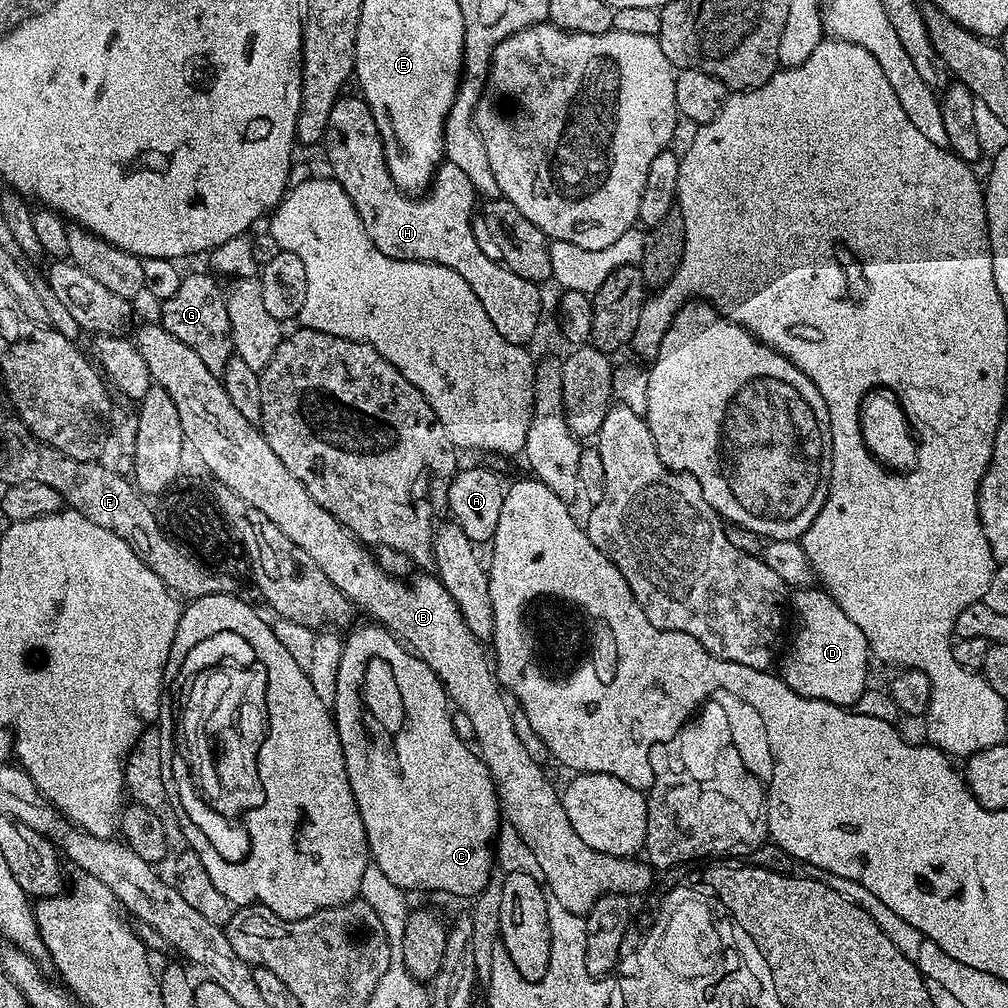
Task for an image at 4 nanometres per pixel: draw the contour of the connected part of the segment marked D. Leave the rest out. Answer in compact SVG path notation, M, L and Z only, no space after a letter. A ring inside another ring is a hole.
M820 586L795 589L790 596L790 612L796 615L796 633L784 656L782 679L786 686L806 698L841 706L855 705L852 703L868 684L870 653L862 630L846 618L842 606Z

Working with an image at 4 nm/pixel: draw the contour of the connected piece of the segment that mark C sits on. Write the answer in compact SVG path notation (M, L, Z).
M368 622L365 628L355 628L347 633L349 636L343 637L342 662L338 662L338 694L330 707L336 717L338 738L342 742L342 754L346 758L346 774L350 778L350 790L354 790L354 802L358 802L358 814L362 814L362 826L366 830L371 863L376 864L378 870L382 870L382 874L386 874L386 878L390 878L390 882L394 882L394 886L398 886L405 893L449 892L452 896L475 898L494 875L494 849L502 823L500 800L496 796L496 787L490 770L454 730L453 709L434 670L430 670L430 666L426 666L426 662L422 662L415 652L394 642L387 628L372 622Z

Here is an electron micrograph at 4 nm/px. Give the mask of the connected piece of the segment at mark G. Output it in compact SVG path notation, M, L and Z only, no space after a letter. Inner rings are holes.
M192 272L183 277L174 296L166 298L159 305L158 320L163 331L174 334L178 342L186 342L186 346L190 346L190 350L202 358L208 372L220 374L234 355L230 314L225 289L220 289L221 281L215 275L204 272Z

